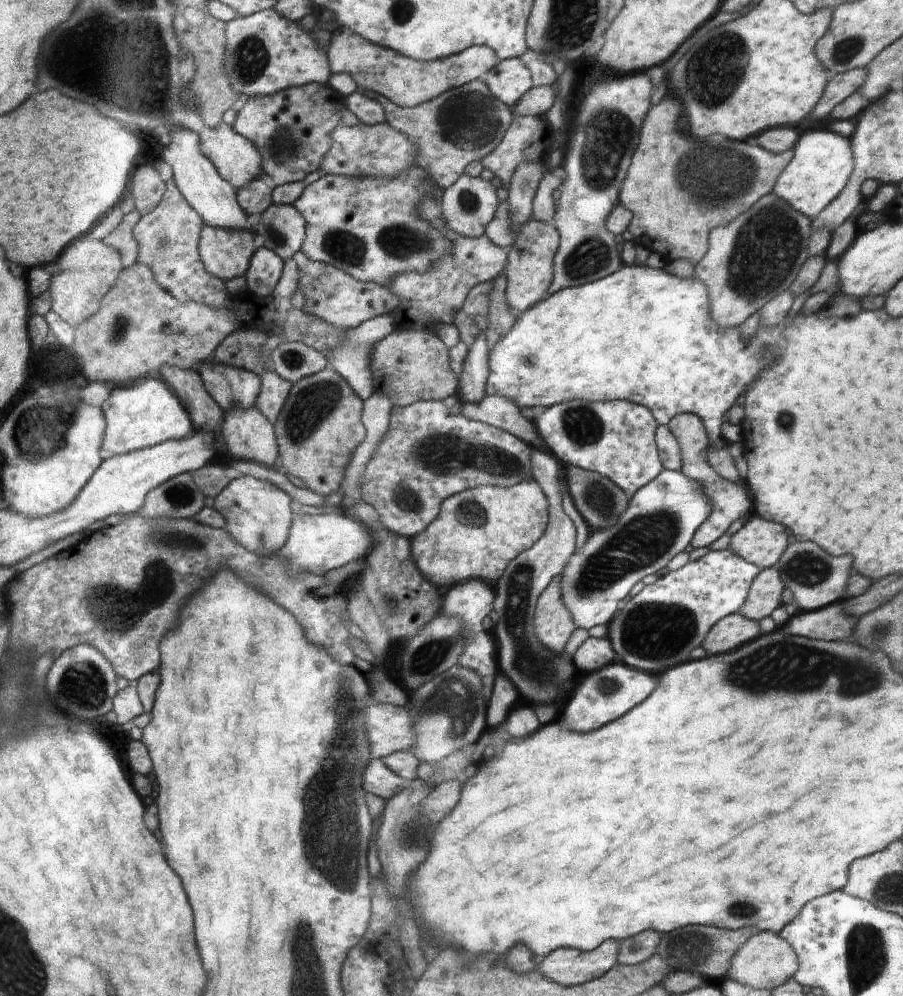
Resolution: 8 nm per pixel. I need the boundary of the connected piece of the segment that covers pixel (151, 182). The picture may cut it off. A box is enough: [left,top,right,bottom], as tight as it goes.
[132,160,168,215]

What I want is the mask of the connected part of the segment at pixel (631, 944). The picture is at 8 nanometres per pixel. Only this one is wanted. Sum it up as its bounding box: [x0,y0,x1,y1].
[618,932,661,965]

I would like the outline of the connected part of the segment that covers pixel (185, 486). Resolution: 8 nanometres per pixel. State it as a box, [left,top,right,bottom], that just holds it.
[138,473,206,519]

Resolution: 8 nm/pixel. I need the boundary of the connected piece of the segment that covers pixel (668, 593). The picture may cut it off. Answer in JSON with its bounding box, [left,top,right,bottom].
[608,547,760,674]

